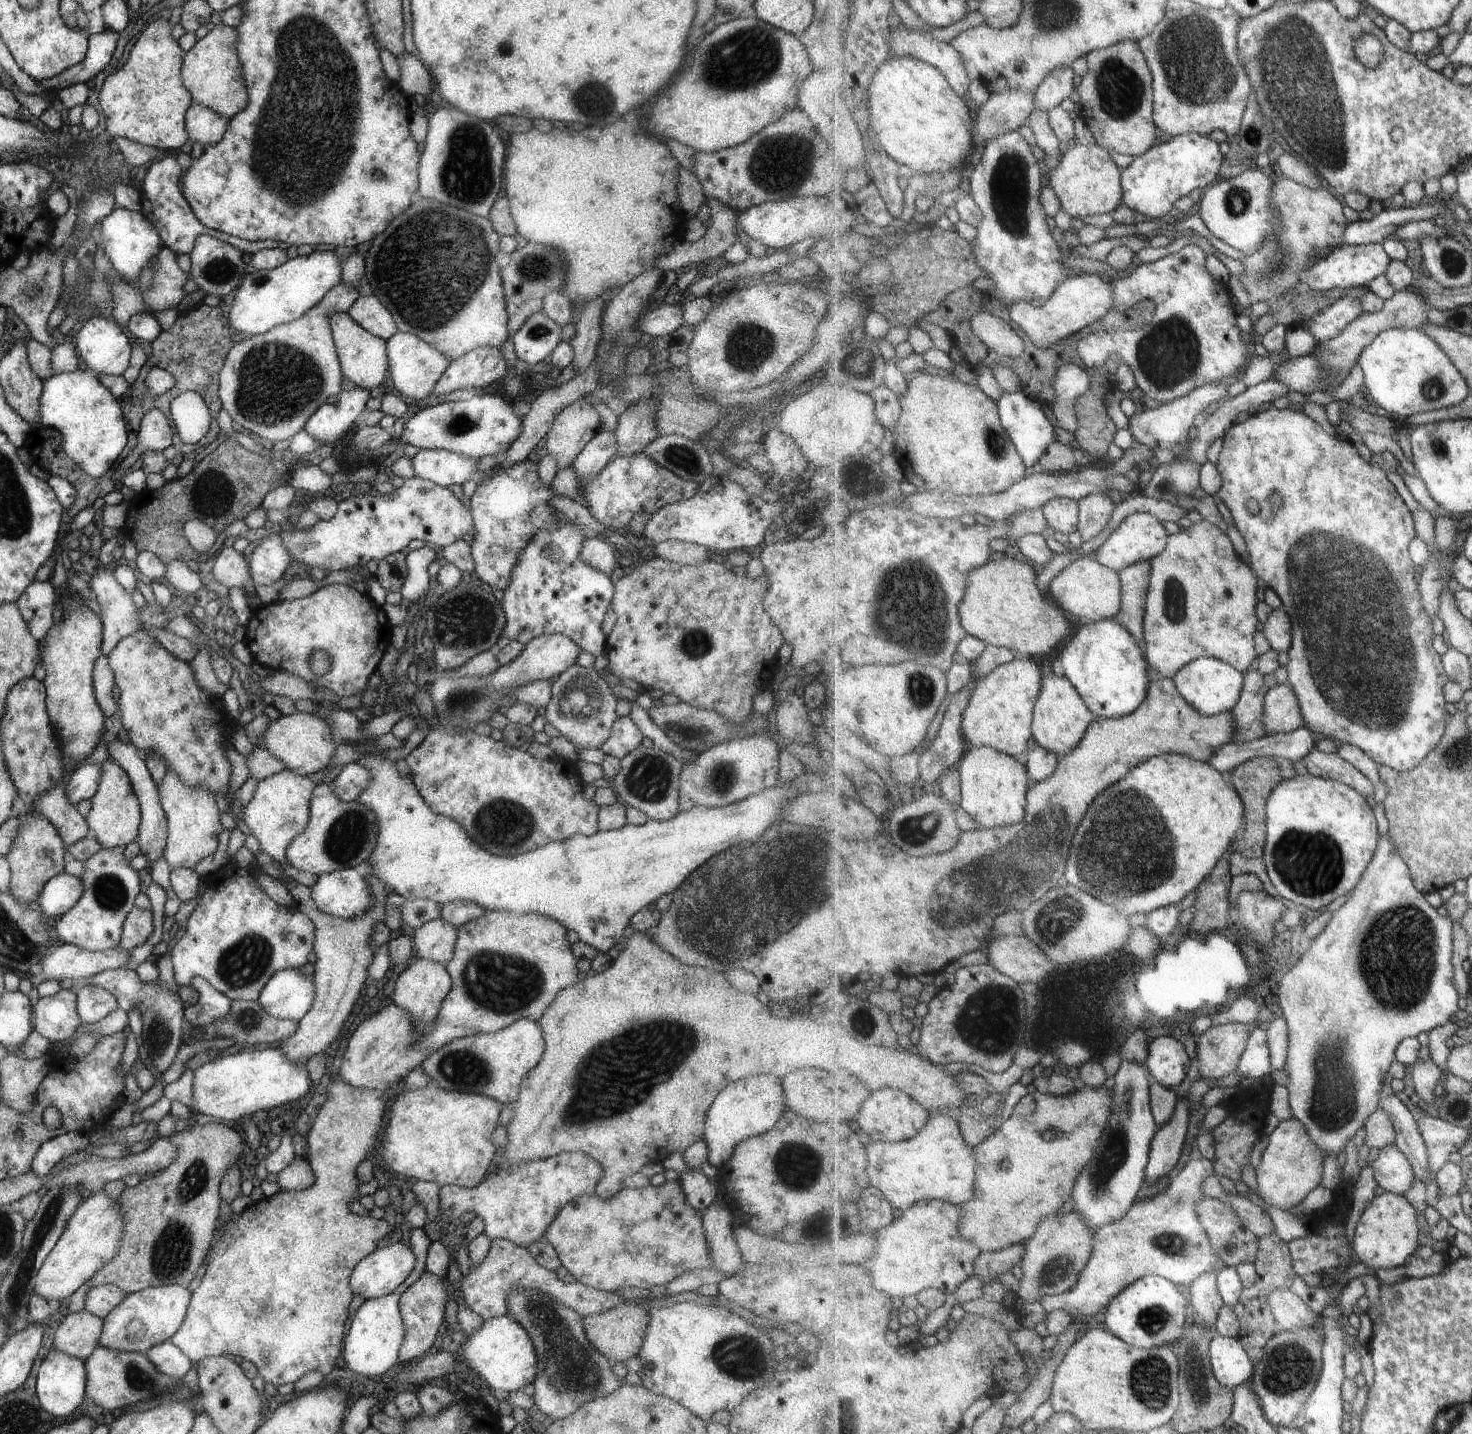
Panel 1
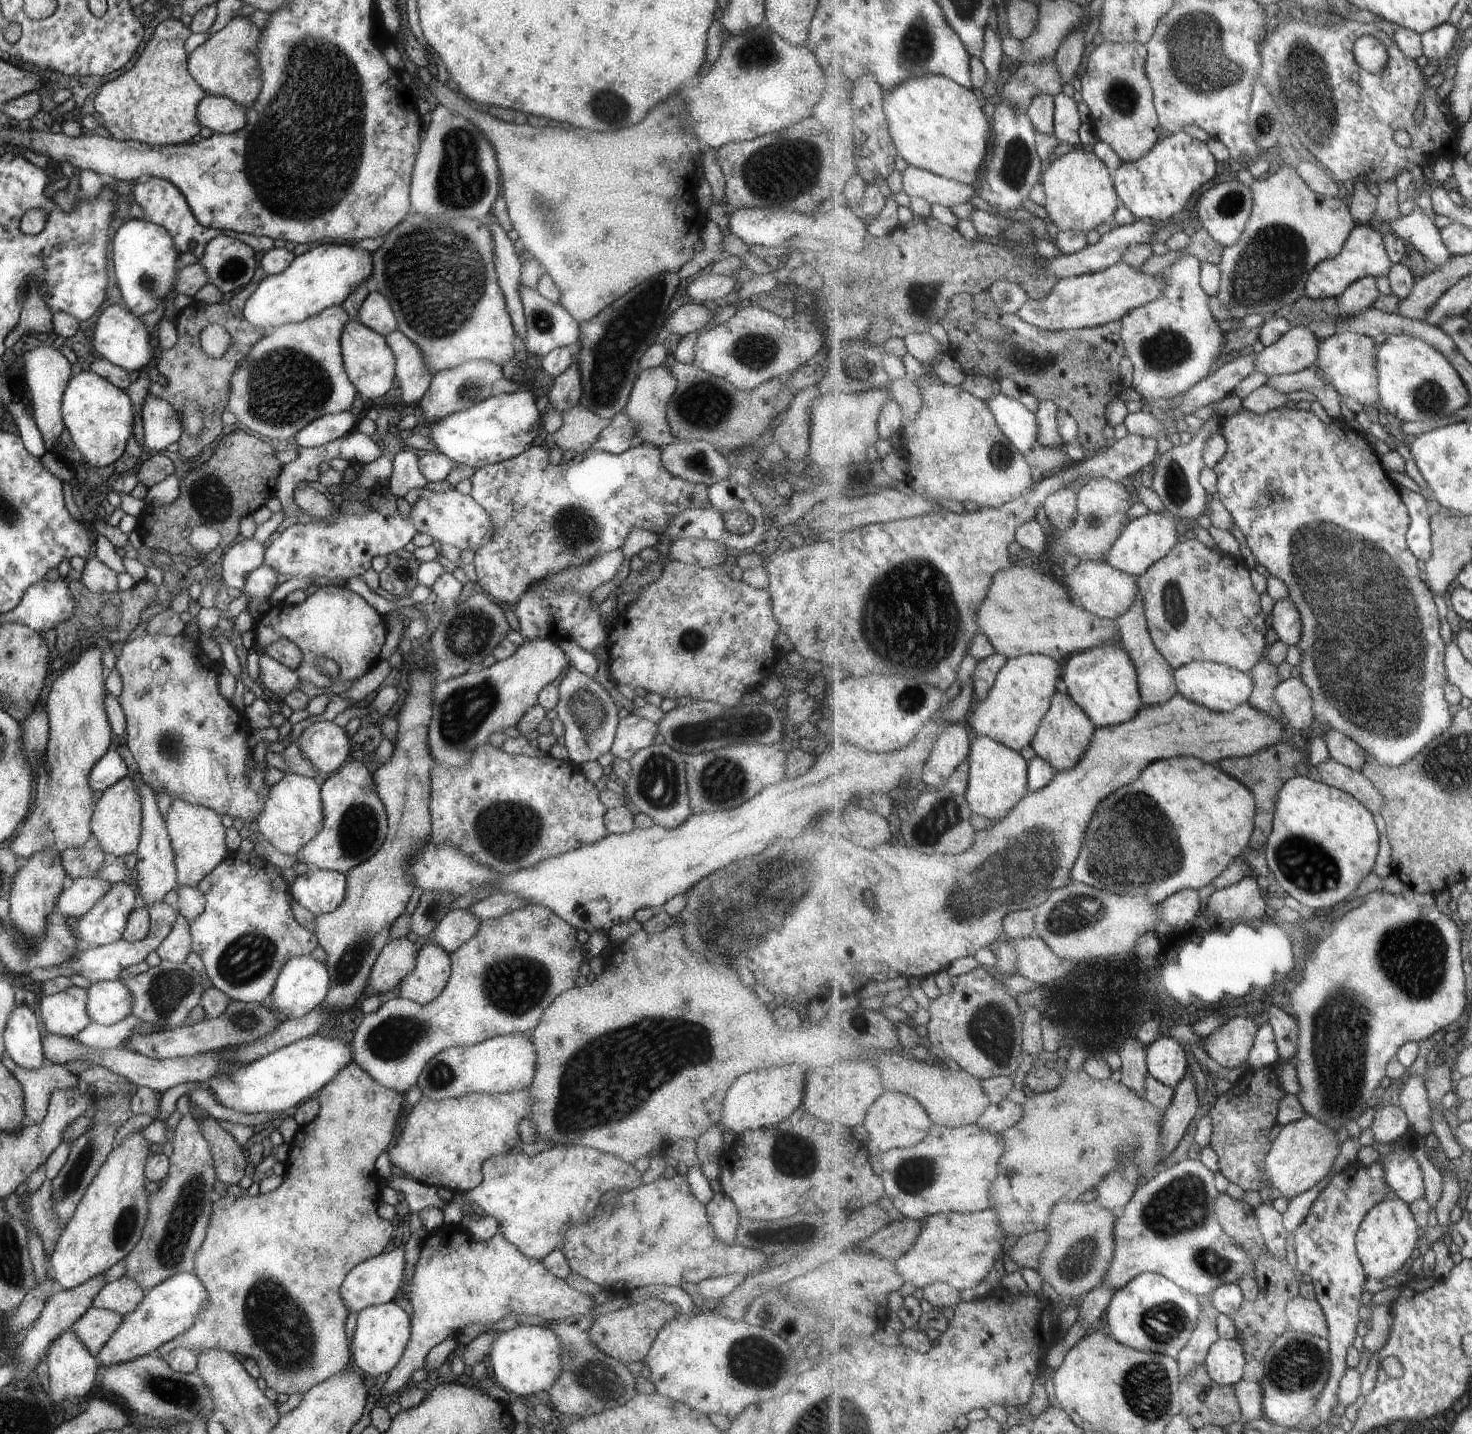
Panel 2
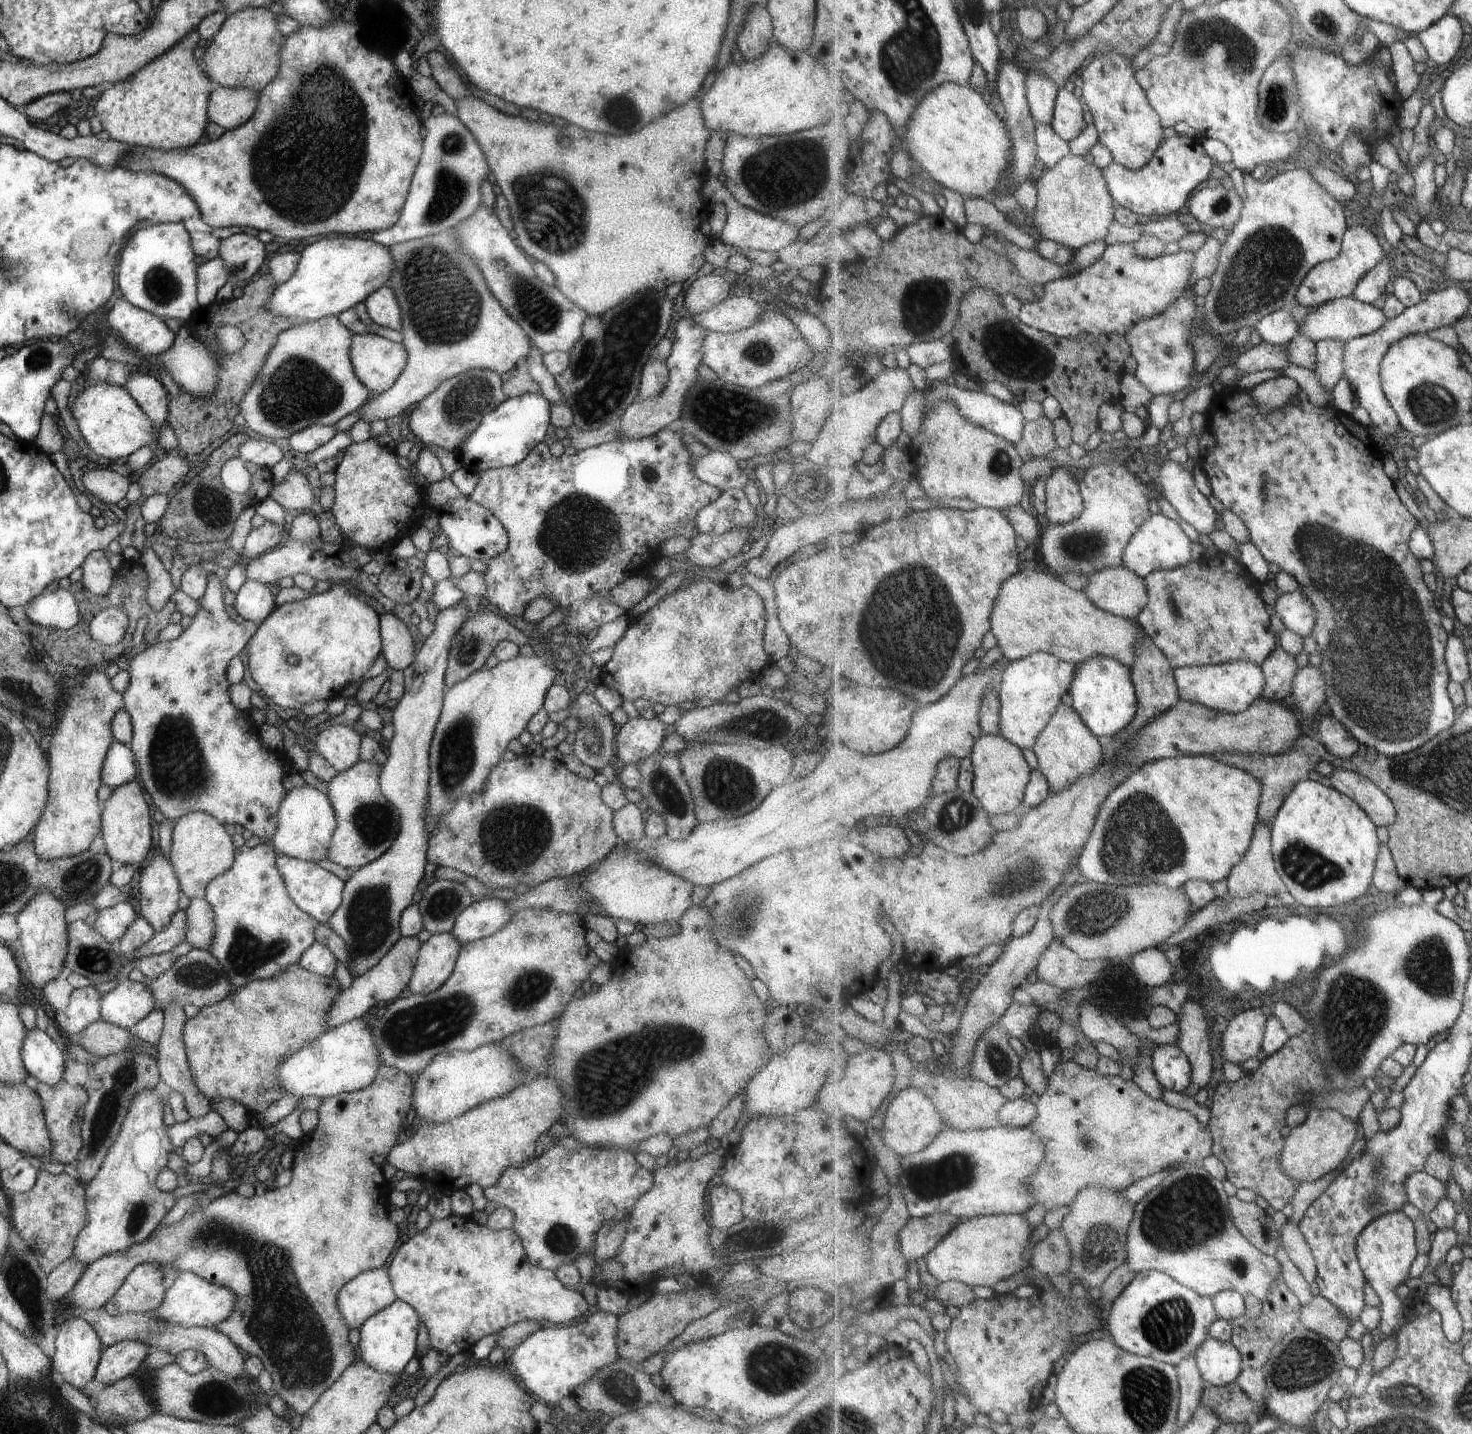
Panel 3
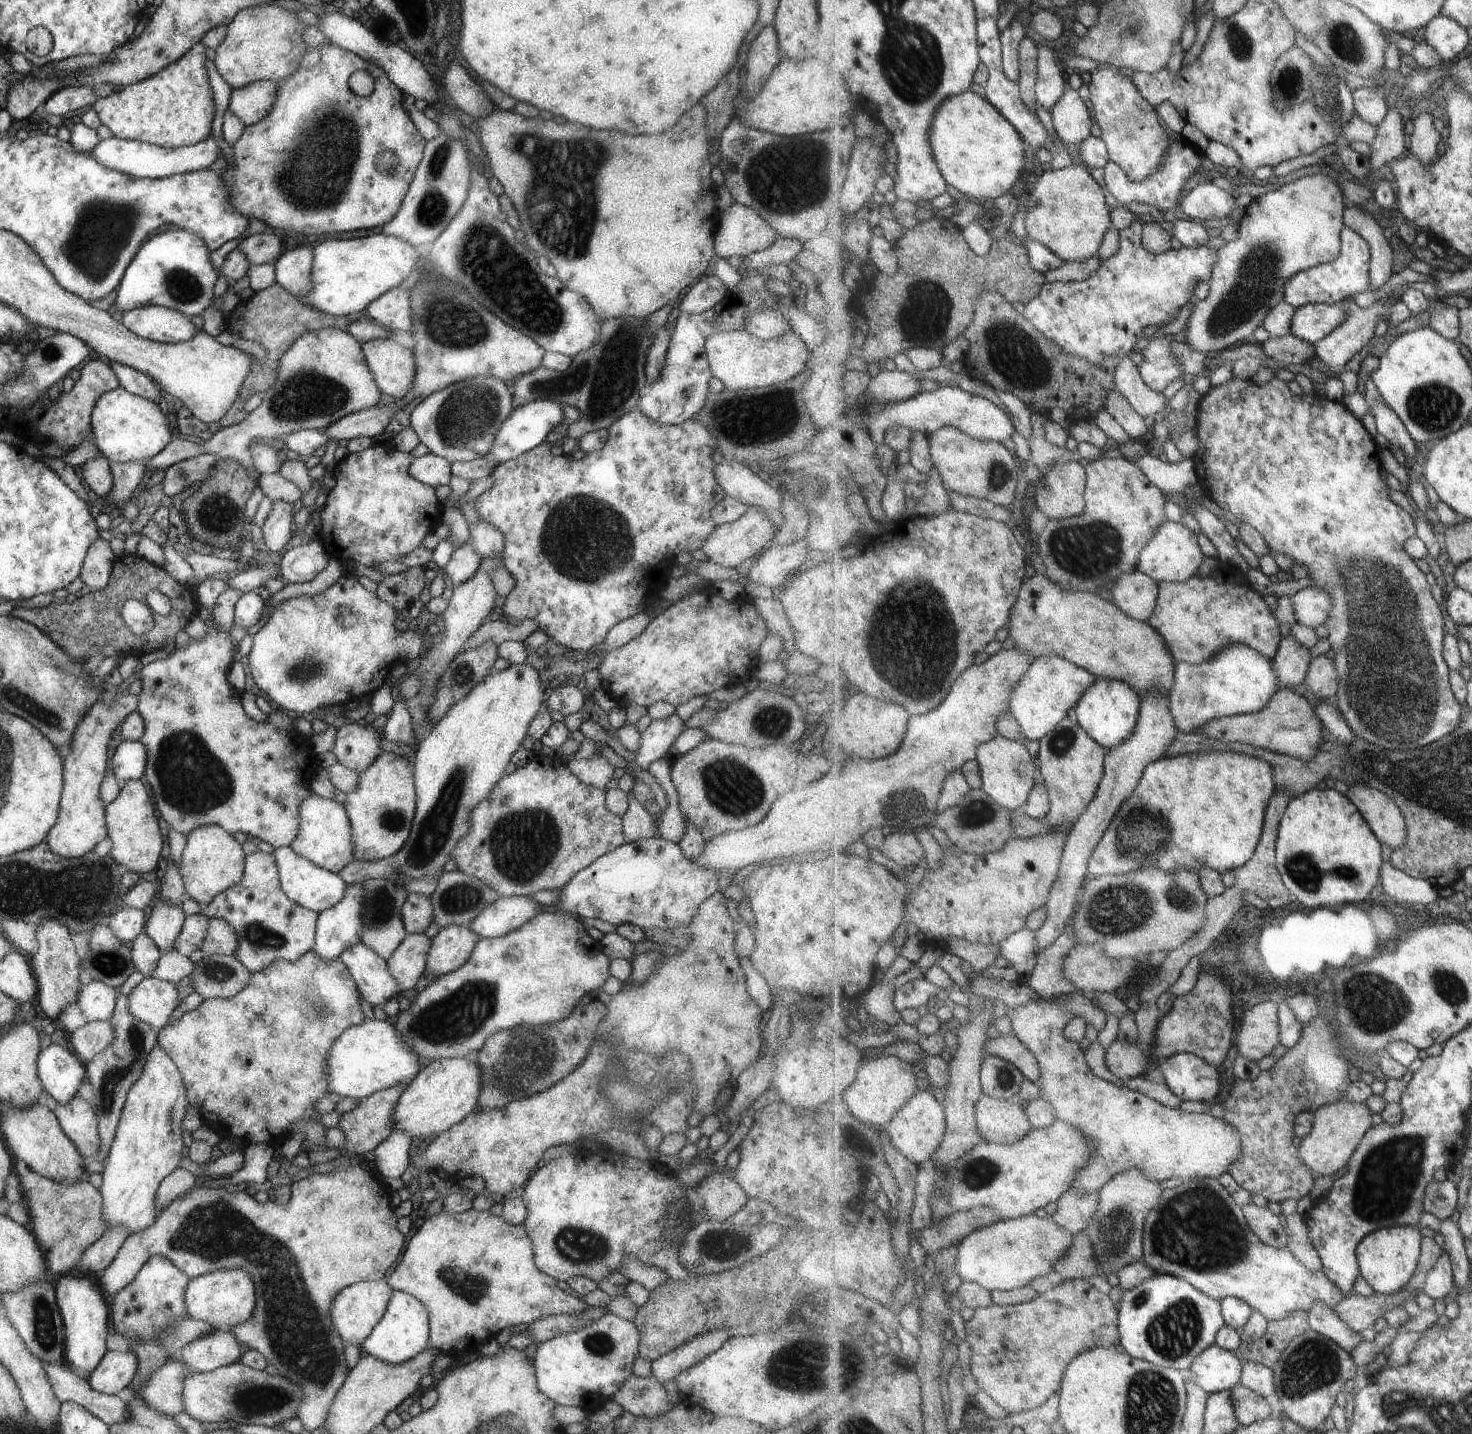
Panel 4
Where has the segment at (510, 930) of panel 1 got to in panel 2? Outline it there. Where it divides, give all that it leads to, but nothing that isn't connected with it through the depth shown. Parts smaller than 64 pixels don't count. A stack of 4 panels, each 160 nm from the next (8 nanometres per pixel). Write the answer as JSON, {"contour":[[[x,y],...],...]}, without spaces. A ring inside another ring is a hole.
{"contour":[[[527,904],[507,914],[501,915],[497,918],[483,919],[480,922],[479,928],[473,938],[470,938],[467,942],[464,942],[461,946],[458,946],[452,953],[448,954],[450,958],[450,973],[448,981],[433,1000],[426,1002],[425,1004],[417,1004],[409,999],[401,997],[387,1000],[385,1003],[380,1004],[379,1008],[375,1012],[366,1014],[361,1020],[359,1026],[353,1029],[352,1039],[350,1045],[352,1046],[353,1062],[357,1063],[378,1085],[395,1089],[397,1092],[403,1094],[413,1083],[416,1082],[419,1073],[423,1070],[425,1063],[433,1058],[433,1055],[440,1050],[454,1047],[454,1046],[469,1046],[480,1043],[485,1039],[490,1039],[494,1036],[501,1036],[511,1033],[528,1034],[531,1030],[537,1026],[541,1013],[553,1002],[553,999],[561,994],[563,991],[573,988],[580,982],[579,978],[579,966],[585,961],[582,955],[581,945],[575,939],[575,930],[572,926],[569,926],[564,920],[561,920],[553,911],[548,908]]]}

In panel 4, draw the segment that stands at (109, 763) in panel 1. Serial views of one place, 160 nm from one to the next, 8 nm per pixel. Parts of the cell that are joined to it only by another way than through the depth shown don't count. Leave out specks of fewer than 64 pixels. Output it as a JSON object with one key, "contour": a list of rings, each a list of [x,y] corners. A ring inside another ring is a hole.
{"contour":[[[129,779],[124,782],[123,788],[119,789],[118,795],[104,805],[106,833],[112,842],[110,855],[117,864],[126,866],[127,871],[143,873],[157,866],[163,840],[157,818],[151,809],[151,799],[139,779]]]}

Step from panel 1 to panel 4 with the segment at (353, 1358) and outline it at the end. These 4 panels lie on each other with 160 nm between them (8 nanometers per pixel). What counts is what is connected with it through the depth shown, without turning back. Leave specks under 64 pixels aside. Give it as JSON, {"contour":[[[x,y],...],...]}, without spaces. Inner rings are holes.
{"contour":[[[392,1291],[384,1315],[359,1346],[363,1348],[365,1354],[388,1363],[400,1363],[429,1346],[428,1330],[428,1314],[425,1306],[410,1294]]]}

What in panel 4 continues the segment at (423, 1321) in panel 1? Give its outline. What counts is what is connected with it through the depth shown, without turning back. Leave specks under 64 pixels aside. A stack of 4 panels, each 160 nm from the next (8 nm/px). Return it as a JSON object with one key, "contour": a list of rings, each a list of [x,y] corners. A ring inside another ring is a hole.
{"contour":[[[471,1208],[464,1210],[460,1213],[448,1213],[447,1211],[440,1211],[439,1214],[428,1216],[417,1232],[407,1240],[405,1250],[397,1262],[397,1266],[393,1268],[391,1275],[386,1278],[387,1284],[393,1291],[401,1291],[411,1296],[414,1296],[425,1306],[428,1314],[428,1344],[432,1348],[437,1348],[439,1352],[444,1355],[455,1359],[462,1356],[464,1353],[473,1352],[478,1350],[479,1345],[483,1342],[493,1340],[494,1337],[500,1332],[502,1328],[508,1326],[515,1326],[516,1324],[529,1324],[534,1320],[546,1317],[547,1315],[568,1314],[580,1315],[587,1305],[583,1302],[582,1298],[574,1297],[557,1287],[556,1280],[548,1274],[541,1272],[533,1260],[532,1244],[529,1240],[529,1235],[525,1232],[523,1224],[512,1225],[509,1224],[501,1215],[496,1216],[490,1214],[489,1211],[476,1211]]]}

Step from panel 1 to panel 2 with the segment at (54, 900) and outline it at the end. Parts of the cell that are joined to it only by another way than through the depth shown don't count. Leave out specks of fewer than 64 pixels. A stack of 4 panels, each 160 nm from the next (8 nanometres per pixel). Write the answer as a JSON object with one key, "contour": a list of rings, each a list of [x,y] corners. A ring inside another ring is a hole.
{"contour":[[[85,877],[67,881],[57,895],[53,912],[64,917],[81,916],[111,888],[109,882],[99,877]]]}

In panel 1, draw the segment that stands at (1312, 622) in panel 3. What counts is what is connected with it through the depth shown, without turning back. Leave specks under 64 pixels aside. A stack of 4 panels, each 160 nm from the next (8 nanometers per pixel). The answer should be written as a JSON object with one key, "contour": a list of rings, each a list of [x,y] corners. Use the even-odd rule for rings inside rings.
{"contour":[[[1283,607],[1274,609],[1262,627],[1265,636],[1272,644],[1273,653],[1289,652],[1292,649],[1294,629],[1292,618]]]}

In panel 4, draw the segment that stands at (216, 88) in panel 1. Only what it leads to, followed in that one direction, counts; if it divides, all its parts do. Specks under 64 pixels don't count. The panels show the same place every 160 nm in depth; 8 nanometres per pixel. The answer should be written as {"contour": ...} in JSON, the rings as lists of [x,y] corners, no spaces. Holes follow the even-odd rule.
{"contour":[[[267,4],[238,10],[226,26],[226,35],[214,48],[216,70],[231,89],[238,89],[253,81],[281,82],[293,74],[307,48],[302,34],[306,25],[293,10]]]}

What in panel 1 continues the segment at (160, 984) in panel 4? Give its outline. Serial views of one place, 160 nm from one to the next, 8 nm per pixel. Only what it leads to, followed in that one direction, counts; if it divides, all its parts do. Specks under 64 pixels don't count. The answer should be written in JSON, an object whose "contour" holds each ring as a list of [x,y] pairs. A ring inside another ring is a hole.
{"contour":[[[83,985],[75,993],[76,1011],[83,1023],[100,1021],[118,1007],[113,994],[101,987]]]}

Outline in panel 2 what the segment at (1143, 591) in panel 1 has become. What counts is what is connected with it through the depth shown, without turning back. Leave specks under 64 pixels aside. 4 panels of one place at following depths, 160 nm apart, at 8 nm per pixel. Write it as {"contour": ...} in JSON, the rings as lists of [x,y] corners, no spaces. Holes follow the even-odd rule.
{"contour":[[[1138,593],[1136,601],[1128,613],[1121,615],[1115,620],[1120,628],[1122,644],[1131,655],[1133,664],[1137,669],[1138,685],[1143,697],[1144,706],[1155,706],[1169,702],[1177,693],[1178,688],[1174,677],[1175,669],[1167,662],[1167,659],[1159,652],[1154,645],[1152,636],[1148,629],[1148,618],[1144,607],[1142,593]]]}

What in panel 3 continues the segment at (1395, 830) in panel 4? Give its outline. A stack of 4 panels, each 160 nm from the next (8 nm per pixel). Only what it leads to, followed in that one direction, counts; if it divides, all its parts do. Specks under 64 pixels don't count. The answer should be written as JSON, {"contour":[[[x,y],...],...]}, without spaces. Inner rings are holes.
{"contour":[[[1335,769],[1330,782],[1331,786],[1357,802],[1377,826],[1389,828],[1395,824],[1398,814],[1395,814],[1392,798],[1370,778],[1350,770]]]}

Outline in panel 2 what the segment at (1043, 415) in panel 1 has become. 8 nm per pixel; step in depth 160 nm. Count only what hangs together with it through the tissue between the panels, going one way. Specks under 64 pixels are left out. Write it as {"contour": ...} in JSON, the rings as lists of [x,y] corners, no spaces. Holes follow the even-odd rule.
{"contour":[[[1001,393],[987,403],[1003,434],[1021,452],[1037,443],[1038,418],[1021,401]]]}

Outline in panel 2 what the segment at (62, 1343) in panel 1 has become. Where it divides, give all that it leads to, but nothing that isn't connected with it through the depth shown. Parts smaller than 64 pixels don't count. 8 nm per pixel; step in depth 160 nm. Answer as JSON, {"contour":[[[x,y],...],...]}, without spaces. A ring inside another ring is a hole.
{"contour":[[[89,1307],[69,1328],[95,1356],[104,1342],[113,1334],[121,1322],[122,1315],[110,1310]]]}

